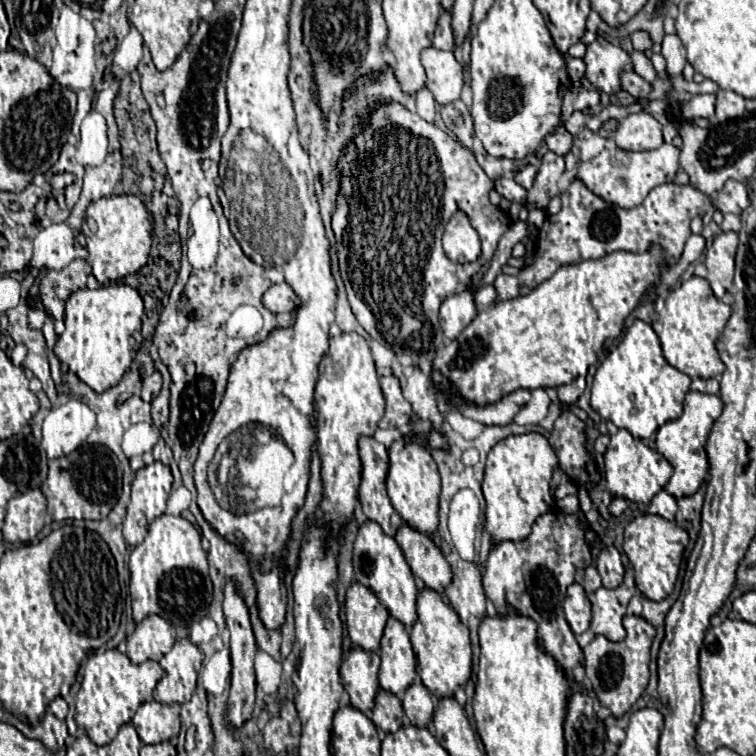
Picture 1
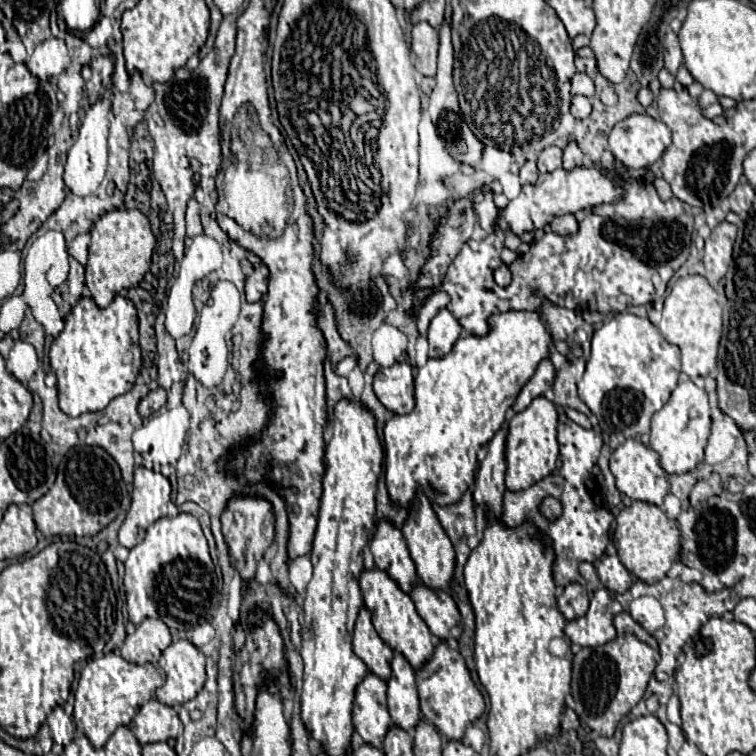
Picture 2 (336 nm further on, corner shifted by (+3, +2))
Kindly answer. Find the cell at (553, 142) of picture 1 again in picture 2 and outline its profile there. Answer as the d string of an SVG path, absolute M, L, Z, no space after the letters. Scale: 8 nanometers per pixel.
M569 140L563 148L563 168L573 170L575 166L583 164L583 152L575 140Z

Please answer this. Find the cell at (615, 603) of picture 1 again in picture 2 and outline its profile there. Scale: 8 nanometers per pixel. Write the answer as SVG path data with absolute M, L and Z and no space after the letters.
M599 588L591 600L589 612L565 626L565 634L573 644L601 646L617 636L613 614L607 610L607 604L611 604L611 594L605 588Z

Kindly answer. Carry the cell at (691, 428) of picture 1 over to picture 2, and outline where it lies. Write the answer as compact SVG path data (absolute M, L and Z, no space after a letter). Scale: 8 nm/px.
M691 380L681 382L669 402L653 414L651 420L651 442L649 446L659 454L661 466L667 474L685 474L693 470L703 460L703 450L711 434L711 408L707 402L707 392L697 388Z

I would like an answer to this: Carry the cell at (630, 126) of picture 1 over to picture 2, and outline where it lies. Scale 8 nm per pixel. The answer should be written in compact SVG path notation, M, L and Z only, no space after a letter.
M631 114L613 126L609 150L627 168L651 166L661 158L671 142L671 130L665 122L647 114Z

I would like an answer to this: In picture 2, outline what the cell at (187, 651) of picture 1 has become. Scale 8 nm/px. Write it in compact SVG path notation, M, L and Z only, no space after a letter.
M173 642L161 656L159 666L165 673L165 684L156 691L161 704L175 706L197 696L205 684L205 656L189 642Z

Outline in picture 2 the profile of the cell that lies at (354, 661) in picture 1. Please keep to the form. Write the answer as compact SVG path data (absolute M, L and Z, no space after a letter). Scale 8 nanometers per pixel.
M369 672L355 690L353 704L353 726L361 734L363 742L381 748L381 742L391 726L391 716L387 712L385 700L385 680Z

